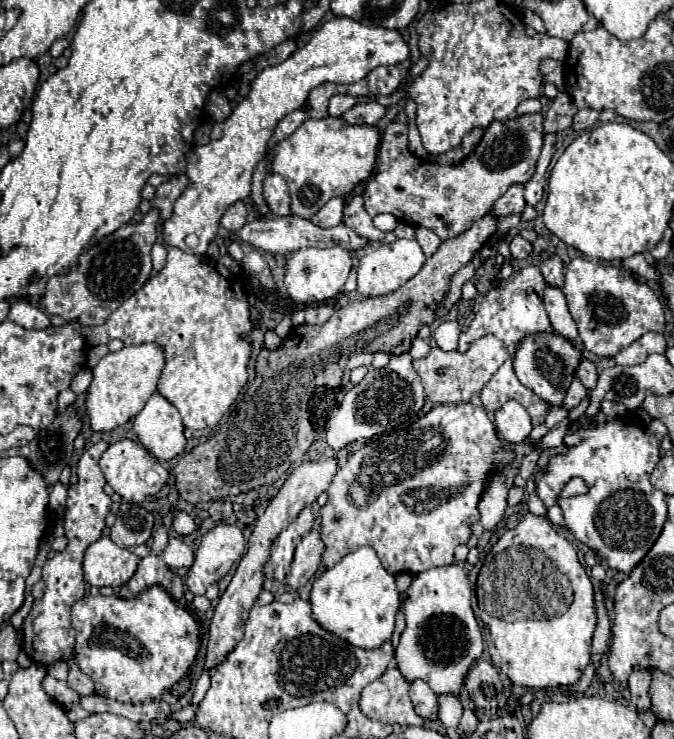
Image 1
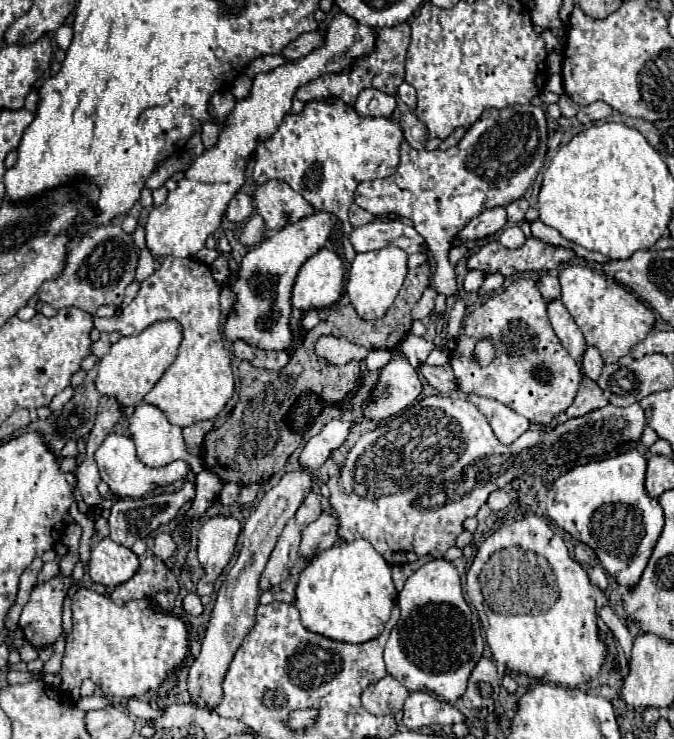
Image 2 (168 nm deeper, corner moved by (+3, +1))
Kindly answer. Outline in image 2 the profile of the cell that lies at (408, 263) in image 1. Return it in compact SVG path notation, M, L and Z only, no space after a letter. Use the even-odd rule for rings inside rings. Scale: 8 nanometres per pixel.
M391 245L369 253L357 253L349 269L349 281L345 291L351 299L351 305L363 319L379 319L381 315L385 315L393 299L397 297L405 275L407 275L407 253L401 251L399 247Z

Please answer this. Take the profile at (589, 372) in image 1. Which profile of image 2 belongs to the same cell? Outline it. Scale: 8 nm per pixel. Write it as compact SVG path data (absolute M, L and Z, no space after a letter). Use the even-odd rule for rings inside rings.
M587 347L587 351L583 353L583 359L581 359L583 375L591 381L597 381L601 375L601 369L603 369L603 359L601 359L599 351L595 347Z

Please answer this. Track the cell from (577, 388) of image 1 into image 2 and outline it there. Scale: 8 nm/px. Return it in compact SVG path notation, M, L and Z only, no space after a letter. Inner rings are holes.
M517 279L509 283L503 291L493 293L483 305L465 317L459 329L457 347L451 351L451 365L463 393L491 397L537 425L549 425L555 415L567 411L581 383L581 369L553 333L547 317L547 301L533 279ZM481 337L491 339L497 349L497 359L485 369L481 369L471 357L475 339ZM535 367L551 369L553 379L549 383L539 383L531 375L531 369Z

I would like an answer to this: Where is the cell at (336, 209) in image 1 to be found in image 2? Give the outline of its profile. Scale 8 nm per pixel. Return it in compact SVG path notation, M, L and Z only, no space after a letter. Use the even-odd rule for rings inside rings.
M315 211L297 223L283 227L269 235L259 247L251 249L241 263L237 281L231 285L237 295L237 315L229 315L223 327L227 341L249 339L249 343L265 349L289 349L291 347L291 289L301 265L315 255L331 235L335 227L335 215L329 211Z

